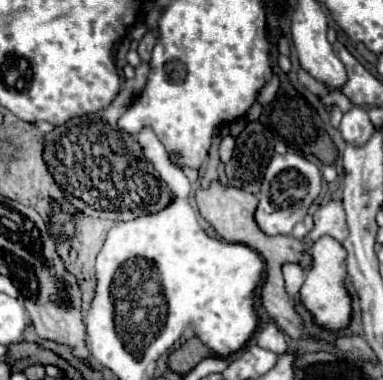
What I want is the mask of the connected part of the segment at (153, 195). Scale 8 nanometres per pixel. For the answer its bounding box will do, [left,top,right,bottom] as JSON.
[43,63,170,221]

